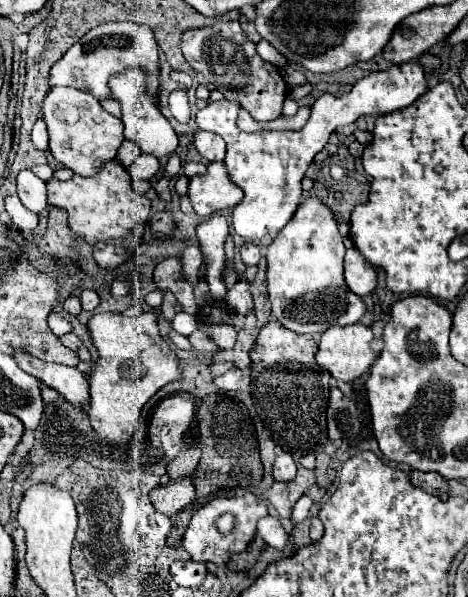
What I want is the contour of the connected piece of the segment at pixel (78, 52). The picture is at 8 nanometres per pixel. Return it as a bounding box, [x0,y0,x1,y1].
[50,22,162,108]

